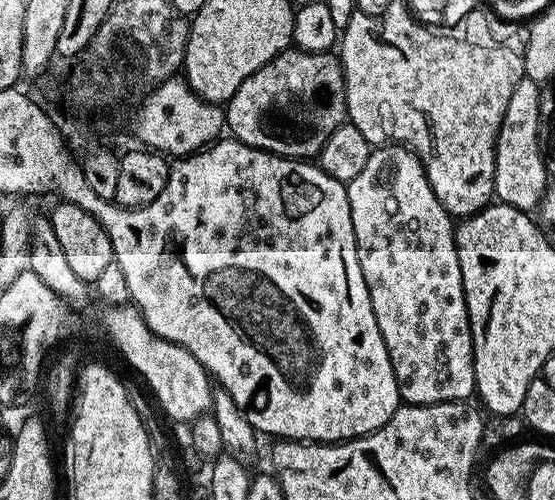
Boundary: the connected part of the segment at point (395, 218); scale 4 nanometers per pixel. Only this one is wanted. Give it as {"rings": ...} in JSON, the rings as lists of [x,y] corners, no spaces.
{"rings":[[[381,144],[370,153],[367,164],[363,164],[363,172],[355,176],[355,180],[347,183],[349,203],[351,204],[351,224],[355,228],[355,244],[359,256],[359,268],[363,272],[363,280],[369,289],[371,304],[373,305],[373,321],[376,333],[385,343],[383,349],[389,356],[389,363],[393,366],[393,375],[397,378],[397,387],[401,393],[402,403],[410,406],[426,406],[440,402],[463,402],[474,397],[475,368],[473,367],[473,333],[469,327],[469,313],[463,292],[463,276],[459,268],[457,255],[457,239],[455,237],[455,222],[449,213],[439,204],[439,196],[431,188],[427,180],[427,172],[415,151],[404,144]]]}

